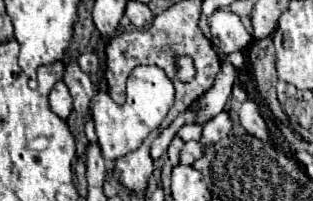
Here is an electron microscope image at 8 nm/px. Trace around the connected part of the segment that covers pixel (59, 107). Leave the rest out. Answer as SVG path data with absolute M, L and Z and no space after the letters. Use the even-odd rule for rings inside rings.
M58 80L54 84L54 88L50 90L50 108L60 116L60 118L68 118L68 114L72 112L72 96L68 86L64 84L64 80Z

